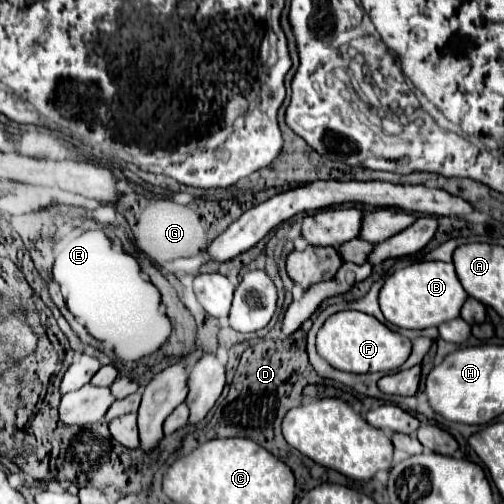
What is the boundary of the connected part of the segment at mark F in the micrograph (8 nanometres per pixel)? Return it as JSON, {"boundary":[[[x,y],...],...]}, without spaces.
{"boundary":[[[343,310],[329,316],[321,326],[317,334],[317,352],[323,360],[331,362],[331,366],[343,372],[395,372],[409,358],[411,342],[409,338],[381,324],[375,316],[357,310]]]}

